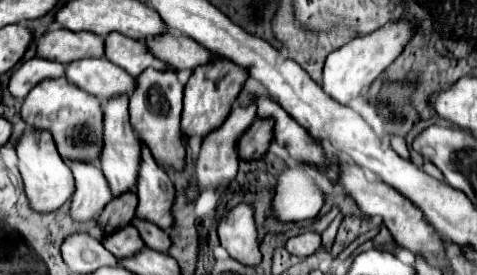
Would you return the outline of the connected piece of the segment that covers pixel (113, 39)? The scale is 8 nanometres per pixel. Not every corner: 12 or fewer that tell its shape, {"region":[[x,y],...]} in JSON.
{"region":[[122,33],[104,37],[104,57],[138,77],[166,69],[142,41]]}

